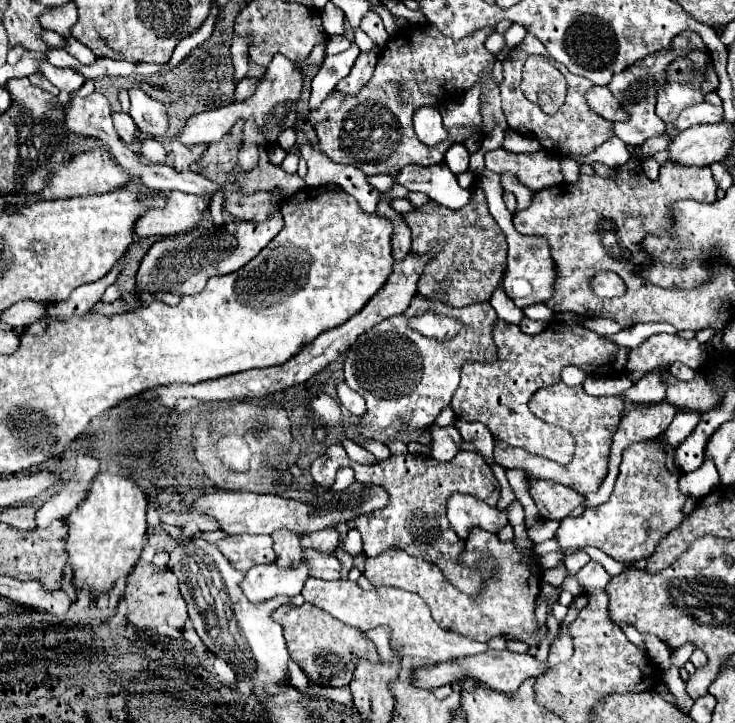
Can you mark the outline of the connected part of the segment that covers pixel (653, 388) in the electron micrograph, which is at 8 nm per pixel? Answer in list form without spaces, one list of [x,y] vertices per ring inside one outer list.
[[[657,367],[653,373],[647,373],[641,381],[631,385],[621,397],[635,401],[635,403],[657,403],[665,399],[665,387],[663,387],[663,371],[669,367]]]

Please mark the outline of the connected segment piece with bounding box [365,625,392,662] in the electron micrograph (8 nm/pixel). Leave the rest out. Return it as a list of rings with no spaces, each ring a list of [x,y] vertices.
[[[386,625],[379,626],[365,633],[375,644],[378,654],[384,662],[389,662],[392,655],[392,649],[389,641],[390,633],[391,630]]]

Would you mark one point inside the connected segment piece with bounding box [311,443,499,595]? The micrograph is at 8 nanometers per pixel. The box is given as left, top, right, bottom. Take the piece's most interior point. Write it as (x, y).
(414, 520)

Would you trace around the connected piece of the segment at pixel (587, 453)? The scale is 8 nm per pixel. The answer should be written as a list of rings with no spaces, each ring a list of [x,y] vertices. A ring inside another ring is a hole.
[[[559,381],[551,387],[539,389],[531,397],[529,407],[535,417],[563,427],[575,437],[577,451],[573,461],[569,465],[559,465],[551,459],[541,459],[539,455],[533,455],[519,447],[511,447],[511,445],[505,445],[503,441],[497,441],[493,451],[495,463],[499,463],[505,469],[523,469],[527,475],[537,479],[551,479],[551,481],[563,483],[581,495],[597,491],[607,475],[611,439],[613,439],[613,433],[617,431],[617,425],[623,413],[623,401],[619,397],[591,397],[583,391],[583,387],[569,387],[563,381]]]

